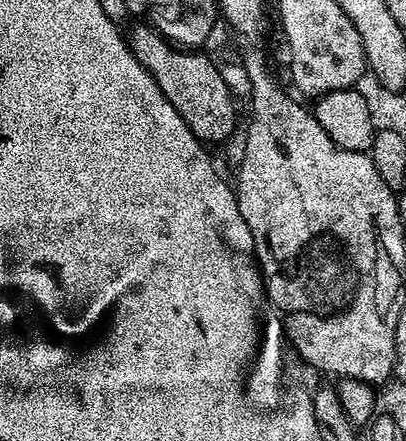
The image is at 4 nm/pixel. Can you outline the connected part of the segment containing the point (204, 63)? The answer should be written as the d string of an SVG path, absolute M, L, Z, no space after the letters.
M135 25L131 30L126 30L125 36L132 55L141 63L141 67L149 71L149 75L153 75L165 99L177 107L181 119L185 119L198 141L223 143L236 132L236 98L227 86L227 80L221 75L219 65L211 62L204 54L206 52L176 48L151 25Z

